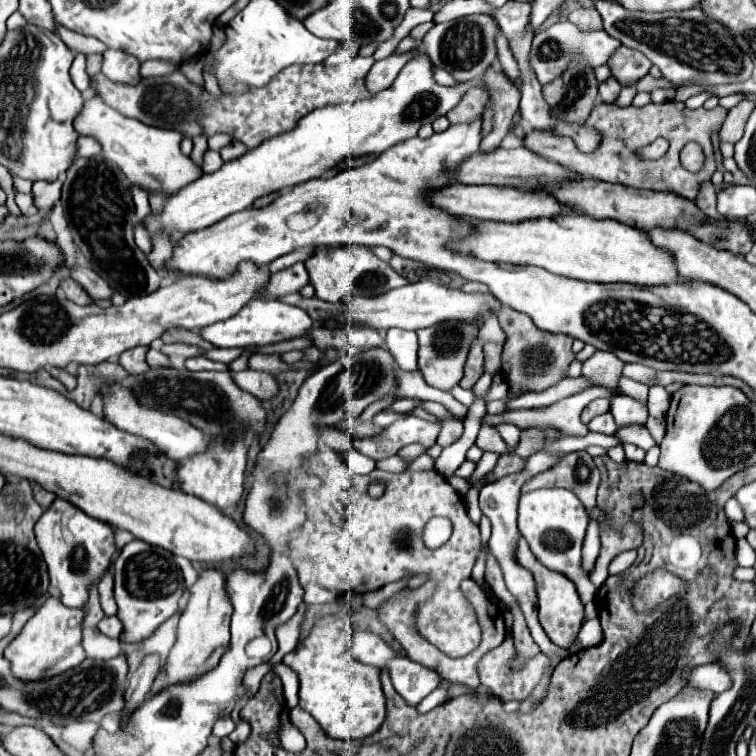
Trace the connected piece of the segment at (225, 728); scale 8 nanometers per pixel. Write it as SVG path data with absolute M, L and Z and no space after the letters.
M221 715L215 725L213 725L212 735L222 739L227 737L235 729L235 723L231 719L231 715Z

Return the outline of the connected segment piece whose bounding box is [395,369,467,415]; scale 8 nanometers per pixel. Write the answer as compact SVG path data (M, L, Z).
M395 369L395 375L397 375L397 381L399 381L397 383L397 391L403 393L403 397L413 397L413 399L423 399L423 401L439 401L441 405L445 405L453 413L467 415L467 407L465 405L461 405L459 401L455 401L449 393L429 387L423 381L423 377L419 375L419 371L411 373L411 371Z

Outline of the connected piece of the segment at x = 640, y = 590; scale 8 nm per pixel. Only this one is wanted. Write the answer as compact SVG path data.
M653 569L635 583L631 591L631 605L637 613L651 613L667 599L679 595L685 587L687 583L667 569Z

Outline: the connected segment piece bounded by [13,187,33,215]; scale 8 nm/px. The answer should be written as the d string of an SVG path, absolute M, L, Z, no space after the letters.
M13 187L13 193L15 193L15 203L17 203L17 207L21 209L21 213L23 215L31 215L33 213L33 203L31 203L31 195L27 195L27 193L19 193L19 191L15 191L15 187Z

